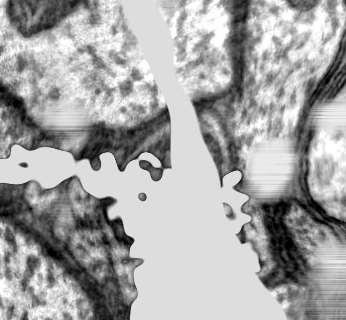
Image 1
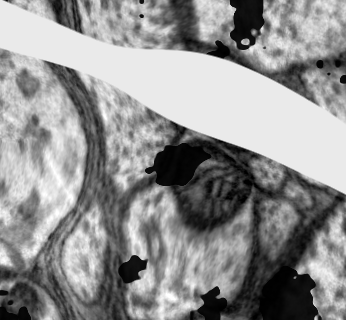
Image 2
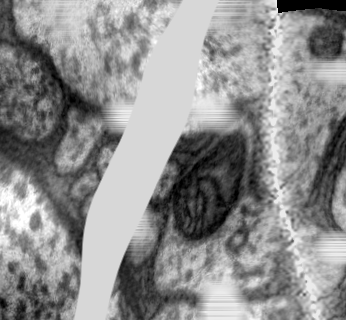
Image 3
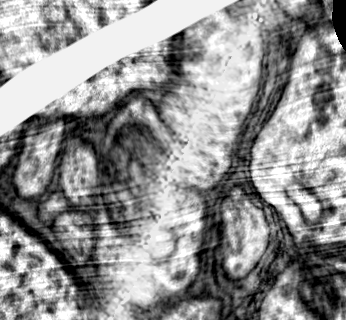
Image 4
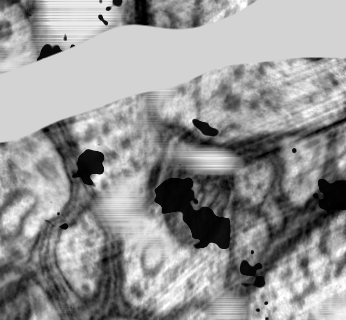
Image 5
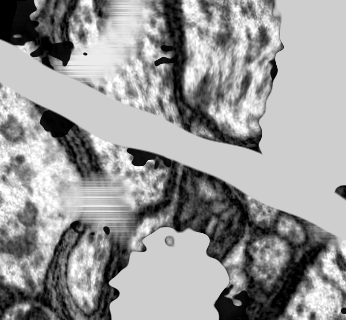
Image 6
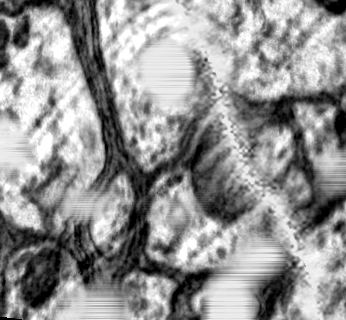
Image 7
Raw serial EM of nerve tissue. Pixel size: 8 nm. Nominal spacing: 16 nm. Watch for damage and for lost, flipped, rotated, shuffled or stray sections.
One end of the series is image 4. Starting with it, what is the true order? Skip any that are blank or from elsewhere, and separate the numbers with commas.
4, 5, 1, 7, 3, 2, 6

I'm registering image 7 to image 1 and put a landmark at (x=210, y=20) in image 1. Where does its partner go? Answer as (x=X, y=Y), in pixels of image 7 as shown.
(x=210, y=3)

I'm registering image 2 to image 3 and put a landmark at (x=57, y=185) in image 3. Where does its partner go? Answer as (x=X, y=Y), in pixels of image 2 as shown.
(x=327, y=197)

